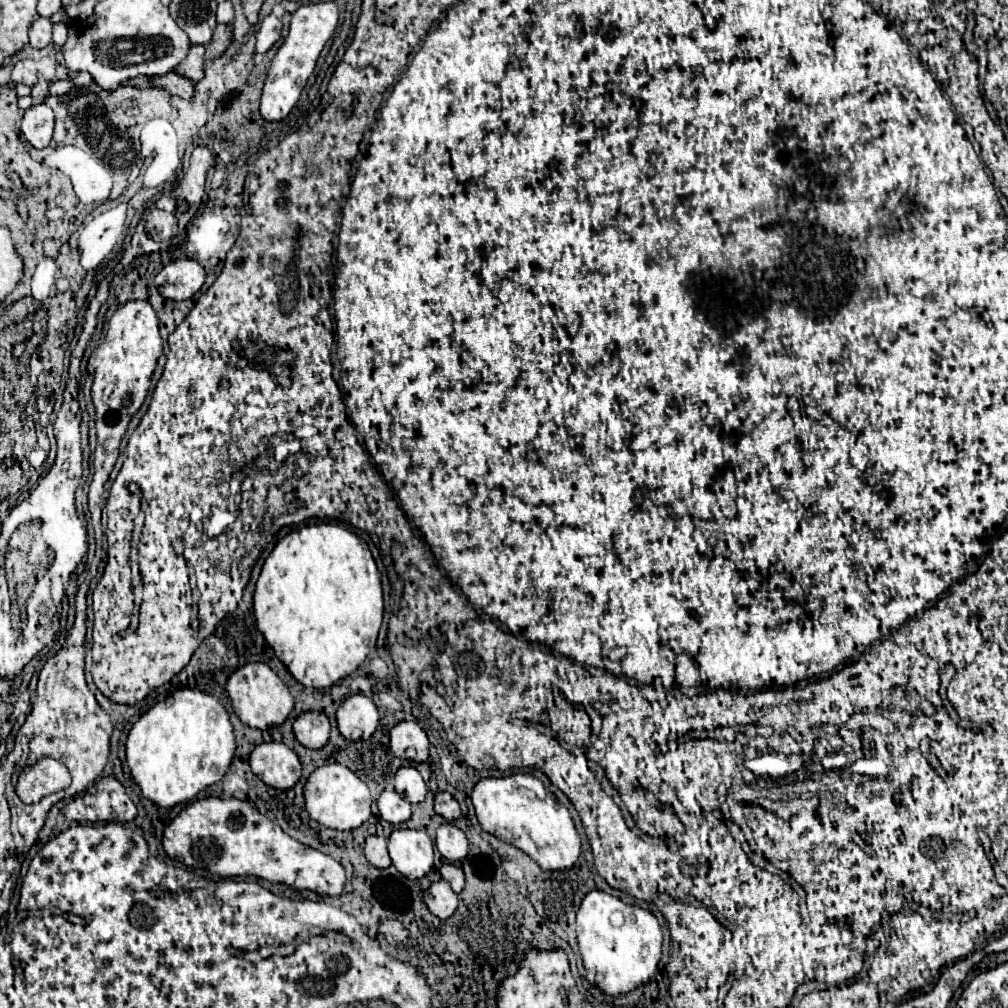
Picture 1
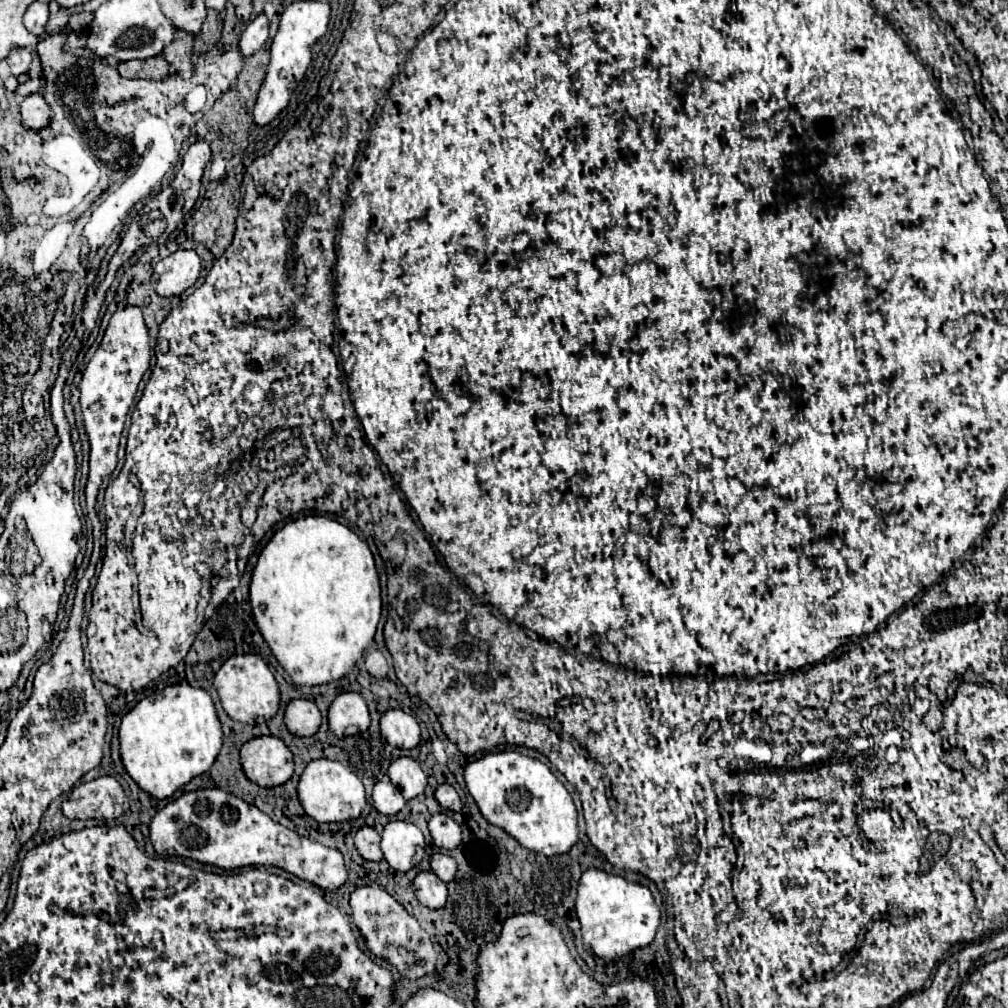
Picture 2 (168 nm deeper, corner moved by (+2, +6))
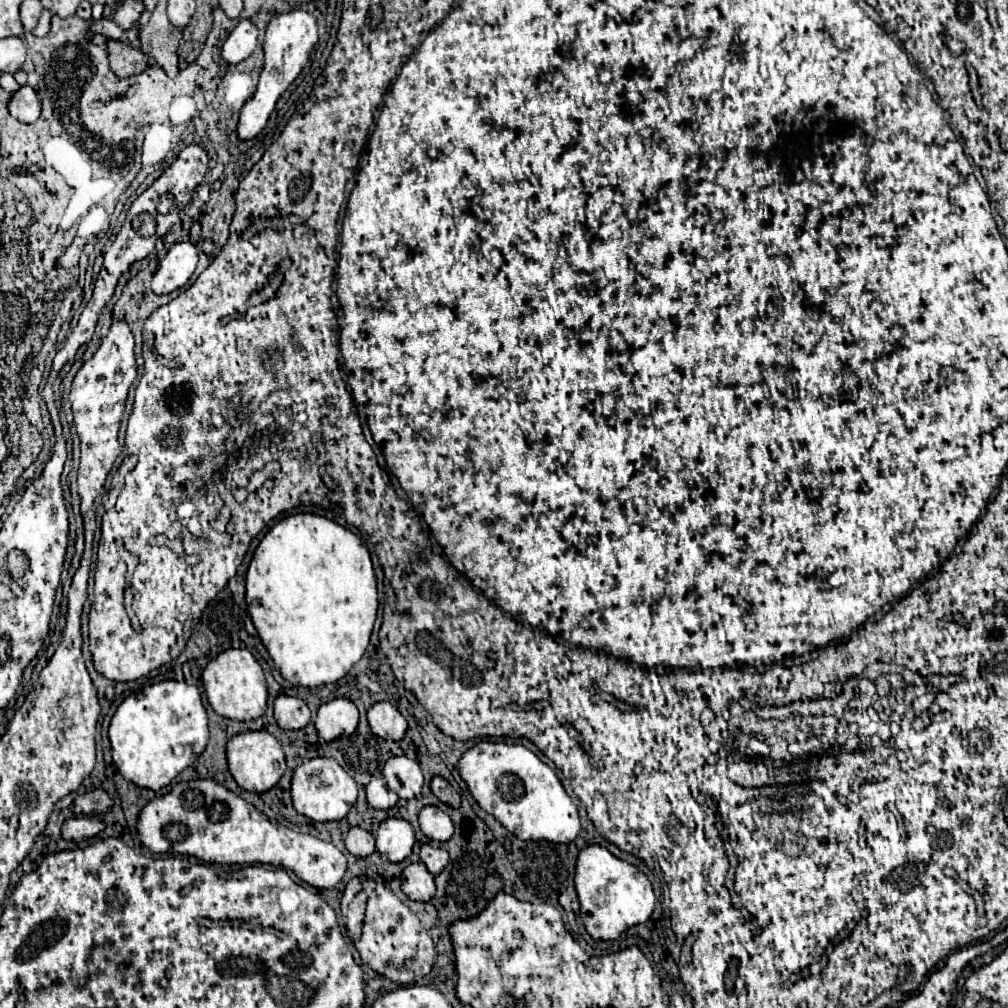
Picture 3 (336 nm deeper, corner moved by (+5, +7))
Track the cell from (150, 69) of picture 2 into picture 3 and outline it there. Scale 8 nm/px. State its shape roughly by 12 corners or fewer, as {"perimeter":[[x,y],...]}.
{"perimeter":[[108,41],[110,69],[138,75],[150,59],[126,41]]}

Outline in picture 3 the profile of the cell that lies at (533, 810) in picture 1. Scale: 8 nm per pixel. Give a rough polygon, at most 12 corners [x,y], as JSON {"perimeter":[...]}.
{"perimeter":[[480,741],[458,773],[518,839],[570,843],[576,805],[524,745]]}

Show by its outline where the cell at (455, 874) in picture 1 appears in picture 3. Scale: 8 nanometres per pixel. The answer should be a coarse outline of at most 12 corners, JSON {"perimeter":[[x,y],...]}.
{"perimeter":[[422,845],[420,859],[432,875],[448,865],[442,847]]}

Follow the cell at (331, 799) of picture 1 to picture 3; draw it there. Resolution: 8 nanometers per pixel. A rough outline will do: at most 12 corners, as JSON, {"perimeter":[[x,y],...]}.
{"perimeter":[[328,757],[300,763],[294,809],[340,821],[358,797],[356,781]]}

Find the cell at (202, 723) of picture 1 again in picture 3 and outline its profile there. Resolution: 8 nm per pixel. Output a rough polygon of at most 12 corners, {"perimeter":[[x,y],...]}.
{"perimeter":[[194,685],[130,695],[108,729],[124,779],[160,791],[208,745]]}

